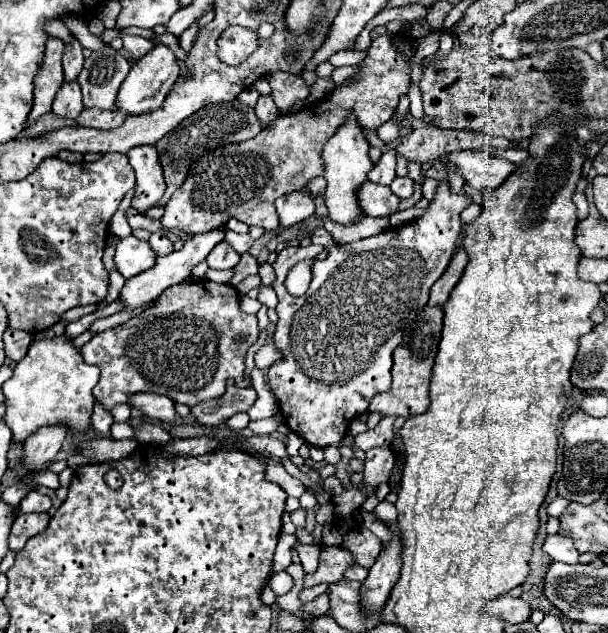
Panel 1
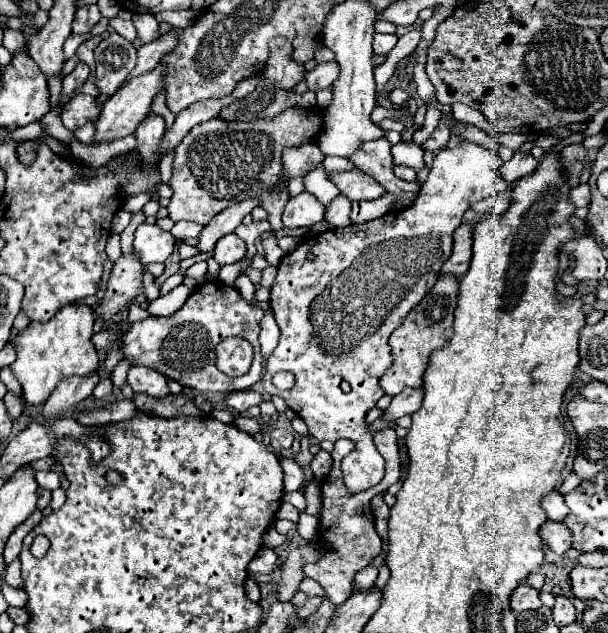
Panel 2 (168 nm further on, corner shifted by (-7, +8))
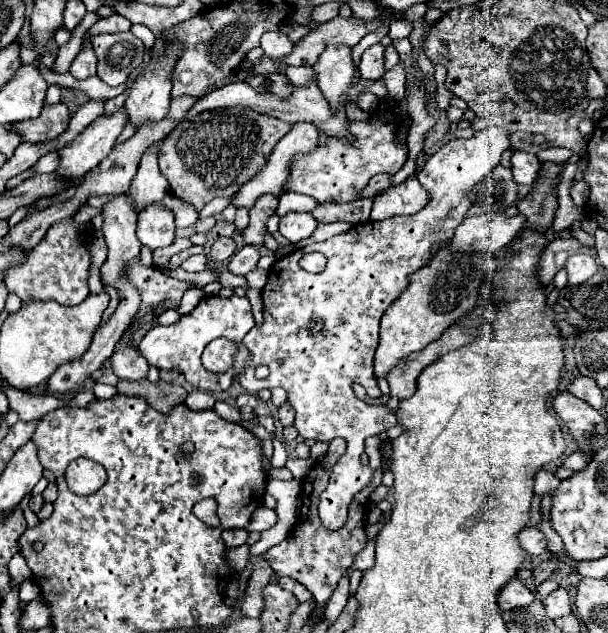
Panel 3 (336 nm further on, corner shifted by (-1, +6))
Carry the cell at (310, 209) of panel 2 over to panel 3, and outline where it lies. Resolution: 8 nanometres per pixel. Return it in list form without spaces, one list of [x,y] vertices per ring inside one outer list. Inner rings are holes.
[[[289,212],[281,218],[281,224],[279,224],[281,236],[285,236],[293,244],[309,238],[315,232],[315,228],[317,228],[317,222],[309,212]]]

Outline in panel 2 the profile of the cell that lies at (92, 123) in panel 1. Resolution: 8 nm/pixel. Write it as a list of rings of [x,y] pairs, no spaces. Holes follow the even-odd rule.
[[[77,94],[75,98],[71,98],[63,106],[61,120],[63,120],[63,126],[65,128],[69,128],[71,132],[75,132],[75,130],[81,128],[81,124],[97,122],[99,114],[101,114],[101,106],[97,104],[97,98],[95,96]]]

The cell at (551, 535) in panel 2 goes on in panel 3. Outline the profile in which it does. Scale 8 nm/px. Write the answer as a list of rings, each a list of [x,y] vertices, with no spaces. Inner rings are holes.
[[[523,528],[517,534],[517,542],[527,552],[527,556],[539,556],[547,548],[547,540],[545,540],[543,532],[539,532],[537,528]]]

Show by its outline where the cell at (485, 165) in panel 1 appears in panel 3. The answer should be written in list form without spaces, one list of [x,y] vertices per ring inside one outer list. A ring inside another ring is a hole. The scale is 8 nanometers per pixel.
[[[515,150],[511,156],[511,164],[513,164],[513,178],[517,184],[527,184],[527,186],[535,184],[541,170],[541,162],[535,154]]]

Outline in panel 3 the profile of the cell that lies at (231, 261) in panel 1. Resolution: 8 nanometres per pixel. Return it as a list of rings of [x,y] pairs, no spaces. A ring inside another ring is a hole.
[[[219,236],[211,246],[211,260],[213,262],[225,262],[235,254],[235,242],[233,238]]]

